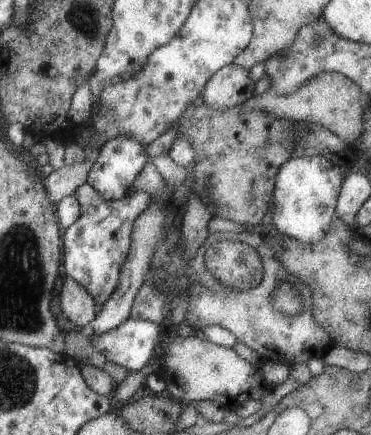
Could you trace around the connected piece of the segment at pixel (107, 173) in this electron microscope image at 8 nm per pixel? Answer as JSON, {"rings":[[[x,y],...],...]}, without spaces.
{"rings":[[[118,135],[113,139],[108,139],[99,148],[97,159],[91,164],[86,182],[104,200],[116,200],[124,196],[128,193],[128,187],[132,184],[136,174],[142,170],[146,162],[151,160],[144,150],[146,150],[144,145],[126,135]]]}

